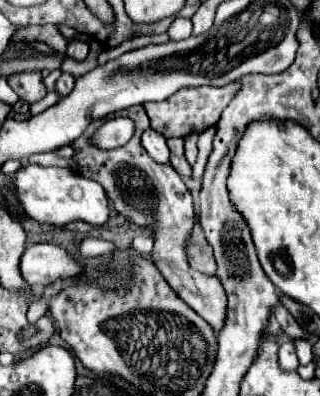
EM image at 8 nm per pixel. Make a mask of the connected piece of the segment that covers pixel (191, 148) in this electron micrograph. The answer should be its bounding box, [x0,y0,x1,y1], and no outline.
[184,131,200,165]

